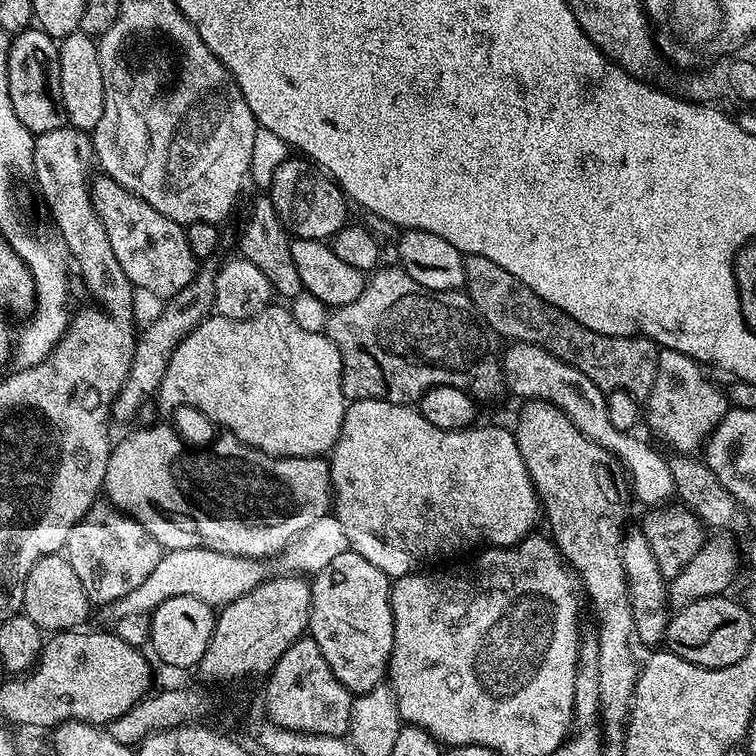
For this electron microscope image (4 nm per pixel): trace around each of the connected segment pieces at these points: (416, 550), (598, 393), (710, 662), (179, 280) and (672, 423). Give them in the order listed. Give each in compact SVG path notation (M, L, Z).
M353 400L344 409L344 421L340 436L330 453L330 467L332 470L332 491L334 493L334 515L338 522L342 522L346 530L348 547L351 551L362 554L366 562L378 566L382 574L390 578L398 576L410 576L413 572L432 566L435 560L444 560L447 556L456 556L467 548L479 549L481 546L493 548L510 548L513 544L533 535L536 519L542 516L540 497L536 494L536 488L532 485L530 474L526 470L526 462L522 462L522 454L518 450L518 442L511 431L499 428L496 424L488 424L485 428L456 428L454 430L442 430L426 418L415 407L406 404L395 404L389 400Z
M512 342L503 349L502 363L504 365L504 383L509 393L524 396L525 401L545 400L562 410L574 422L578 430L587 440L592 440L598 446L612 453L618 461L619 467L628 471L627 483L630 492L644 503L644 506L659 506L673 499L676 491L674 478L671 476L670 466L665 457L660 457L644 440L639 440L632 432L614 430L609 415L606 414L607 395L582 370L574 370L566 362L554 358L546 350L533 344Z
M723 594L704 597L700 601L681 607L668 621L667 651L703 668L725 668L743 658L754 642L754 617L739 599L731 600L729 596Z
M100 174L91 181L94 210L106 226L110 247L114 250L126 278L137 289L145 288L156 296L171 298L180 293L196 276L198 261L190 250L185 225L166 218L150 202L126 190L109 176Z
M660 348L658 374L646 401L646 424L664 444L669 444L676 454L696 454L705 447L705 441L712 429L730 407L730 401L716 384L708 381L708 376L697 361L678 350Z

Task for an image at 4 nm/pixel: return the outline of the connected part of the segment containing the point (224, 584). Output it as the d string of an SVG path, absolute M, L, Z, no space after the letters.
M173 548L161 555L158 566L138 590L132 590L126 594L126 598L116 599L115 602L105 605L104 612L110 618L109 621L121 620L127 615L151 614L155 608L162 606L166 598L198 598L202 602L213 606L223 606L234 602L234 598L242 598L242 594L250 594L254 586L269 579L269 561L267 559L255 560L249 556L235 556L234 554L222 554L218 550L206 550L205 548L191 548L190 550L178 550Z

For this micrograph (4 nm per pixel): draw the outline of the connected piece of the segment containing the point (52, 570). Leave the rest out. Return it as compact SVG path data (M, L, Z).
M67 555L43 556L34 562L34 570L24 583L23 615L30 618L45 633L71 632L85 627L88 615L94 611L94 605L88 599L86 590L82 590L82 582L78 582L78 574L74 574L74 566L70 566Z

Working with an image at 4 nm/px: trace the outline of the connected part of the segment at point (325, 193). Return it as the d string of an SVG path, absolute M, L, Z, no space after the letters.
M304 158L284 160L272 172L272 185L266 188L278 218L293 237L302 240L331 241L349 223L350 201L339 184L317 165Z

